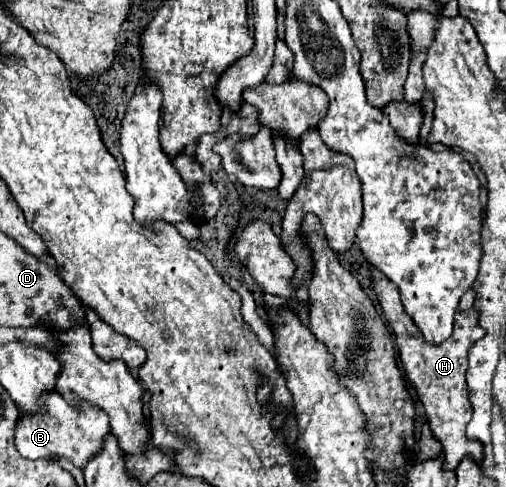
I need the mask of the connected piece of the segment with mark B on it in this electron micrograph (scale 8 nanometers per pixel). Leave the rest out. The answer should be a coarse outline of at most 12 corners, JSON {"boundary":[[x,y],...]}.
{"boundary":[[46,394],[46,414],[24,414],[16,448],[28,460],[76,468],[102,450],[108,416]]}

